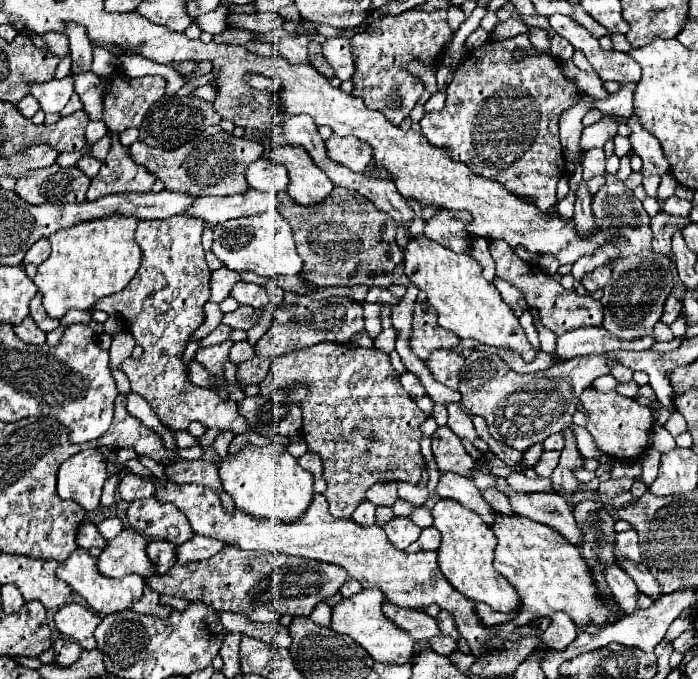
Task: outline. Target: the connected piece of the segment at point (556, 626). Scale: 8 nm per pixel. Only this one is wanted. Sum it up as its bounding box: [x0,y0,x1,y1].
[541,613,577,651]

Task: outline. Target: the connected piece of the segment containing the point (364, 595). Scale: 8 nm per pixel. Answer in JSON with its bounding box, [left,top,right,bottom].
[331,587,413,663]

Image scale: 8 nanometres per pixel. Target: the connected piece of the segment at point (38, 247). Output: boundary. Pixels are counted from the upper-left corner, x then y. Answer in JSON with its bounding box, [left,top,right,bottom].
[23,239,51,265]

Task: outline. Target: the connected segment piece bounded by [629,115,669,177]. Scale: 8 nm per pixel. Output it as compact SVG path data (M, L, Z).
M633 115L629 119L629 127L631 127L631 145L635 155L639 155L643 159L643 177L649 175L663 175L665 171L669 171L669 161L663 155L663 149L659 145L659 141L641 125L639 117Z

